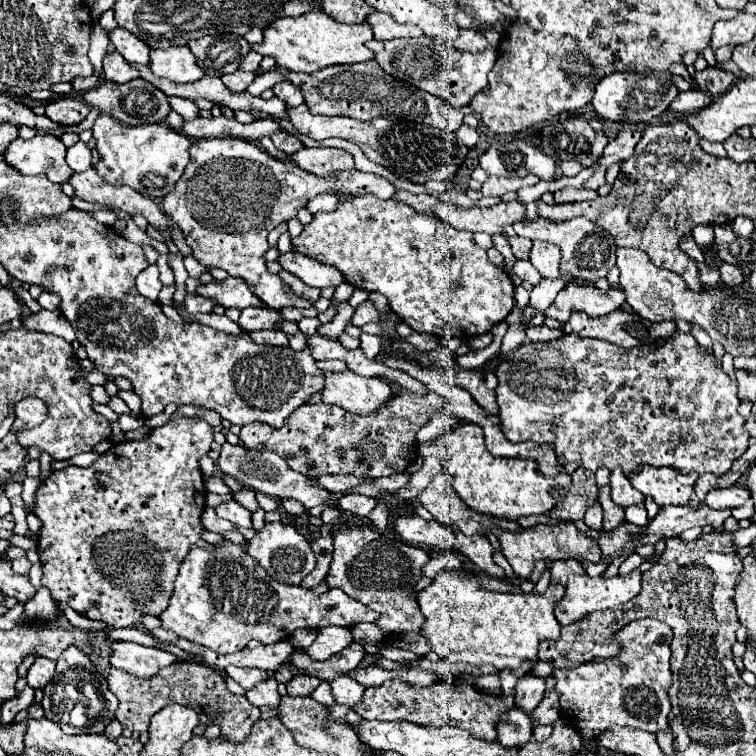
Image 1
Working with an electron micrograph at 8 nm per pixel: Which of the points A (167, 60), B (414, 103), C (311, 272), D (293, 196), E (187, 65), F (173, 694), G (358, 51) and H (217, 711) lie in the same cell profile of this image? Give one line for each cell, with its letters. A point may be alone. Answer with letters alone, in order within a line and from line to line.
A E
B
C
D
F H
G

